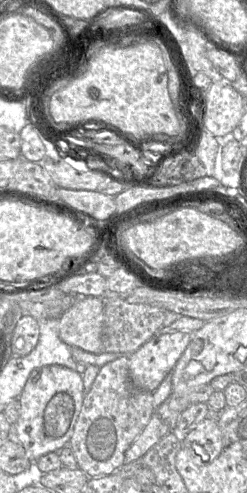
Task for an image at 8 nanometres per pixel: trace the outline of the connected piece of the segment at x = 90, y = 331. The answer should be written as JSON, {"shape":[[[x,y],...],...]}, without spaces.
{"shape":[[[78,297],[59,319],[59,337],[70,347],[103,353],[104,302],[100,297]]]}

